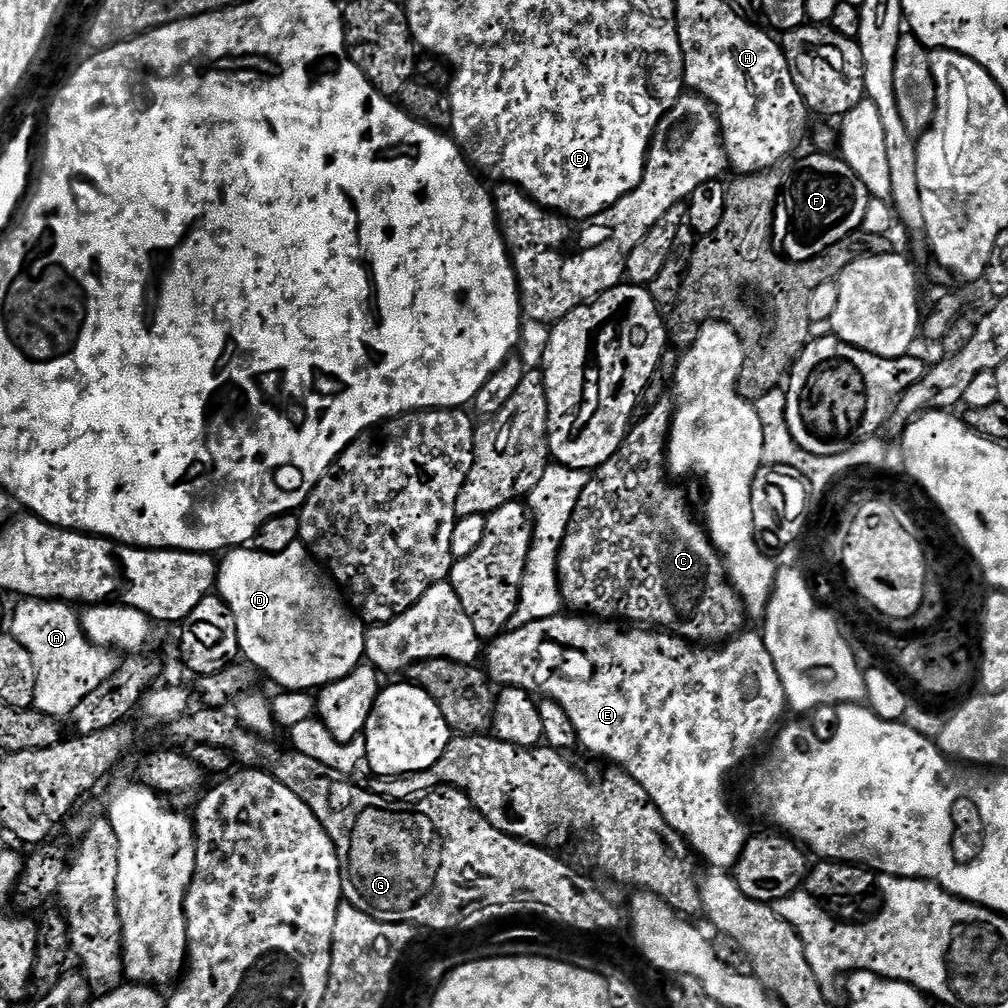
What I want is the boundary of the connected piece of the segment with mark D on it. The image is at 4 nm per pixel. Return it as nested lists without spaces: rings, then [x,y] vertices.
[[[297,542],[281,552],[257,552],[255,547],[241,546],[231,549],[224,558],[218,564],[218,595],[234,614],[240,656],[257,673],[264,675],[265,672],[274,683],[281,684],[281,689],[289,692],[311,693],[346,678],[360,667],[365,659],[365,621],[350,610],[341,589],[326,578],[305,544]]]

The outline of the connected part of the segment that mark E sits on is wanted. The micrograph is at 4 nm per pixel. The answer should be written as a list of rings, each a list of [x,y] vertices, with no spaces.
[[[568,615],[572,616],[538,618],[538,622],[501,632],[486,648],[488,679],[496,686],[541,692],[541,697],[558,702],[574,722],[581,749],[601,756],[642,785],[662,818],[705,856],[713,869],[735,869],[750,829],[728,805],[724,779],[755,750],[759,740],[767,741],[777,731],[788,708],[782,678],[778,678],[763,635],[745,630],[719,646],[701,646],[648,626],[619,628],[612,624],[616,622],[591,624],[583,615]]]

